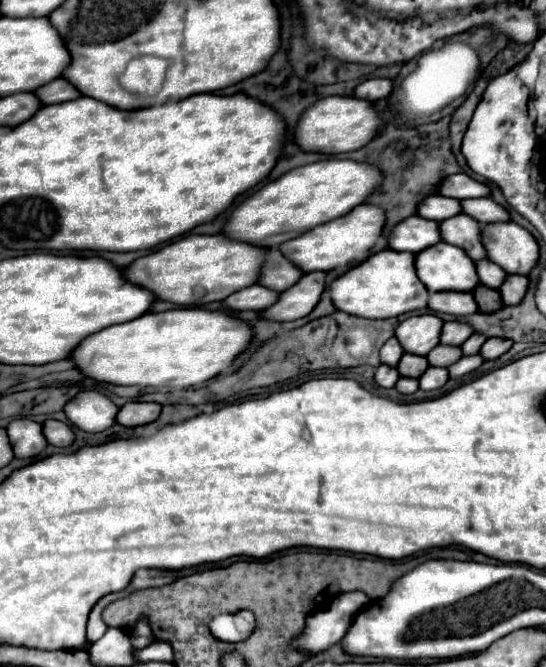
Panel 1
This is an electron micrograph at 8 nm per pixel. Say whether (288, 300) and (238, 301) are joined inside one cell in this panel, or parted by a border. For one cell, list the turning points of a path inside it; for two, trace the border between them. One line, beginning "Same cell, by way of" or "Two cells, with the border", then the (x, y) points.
Two cells, with the border (258, 314), (260, 312), (263, 312), (263, 309), (266, 309), (267, 307), (270, 307), (273, 303), (275, 303), (275, 301), (278, 299), (279, 292)

